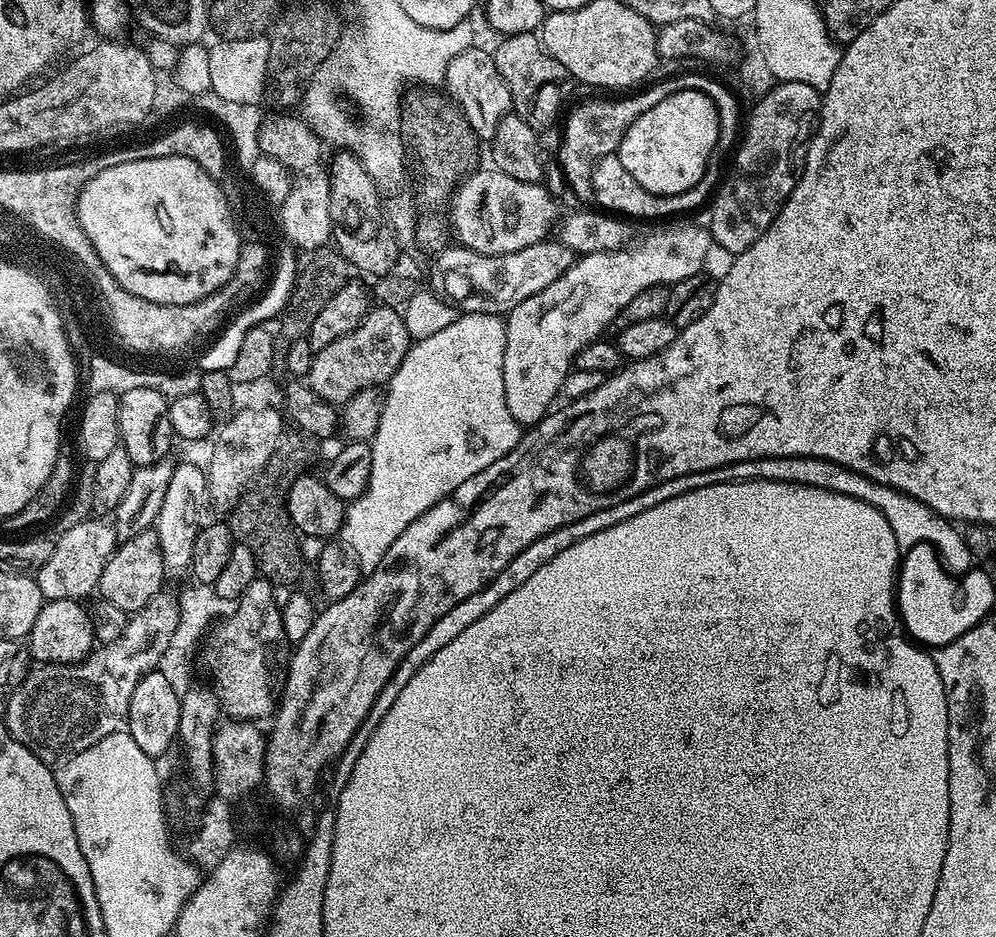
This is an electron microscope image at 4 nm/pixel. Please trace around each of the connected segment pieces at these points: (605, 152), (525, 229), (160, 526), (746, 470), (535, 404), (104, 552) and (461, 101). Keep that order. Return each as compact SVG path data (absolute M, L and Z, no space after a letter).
M620 94L617 96L620 96L617 100L588 100L585 104L578 105L577 108L569 114L568 121L564 124L564 137L560 140L560 168L564 171L564 176L568 179L568 184L572 187L573 194L580 200L586 200L586 202L592 200L592 169L595 168L601 160L609 159L609 157L613 154L619 153L620 143L626 134L626 130L630 130L630 126L634 126L634 122L637 121L638 118L642 118L642 114L640 112L632 112L632 97L630 94Z
M481 167L473 170L456 186L450 201L450 232L455 243L461 248L469 248L478 254L497 256L498 254L514 254L514 250L526 250L526 246L541 244L549 239L548 232L557 227L556 204L550 193L544 189L543 183L531 184L518 182L518 178L510 178L510 174L501 172L495 167Z
M176 464L174 475L170 478L170 486L166 489L166 498L162 498L162 510L158 510L158 518L154 525L158 534L158 546L162 546L162 562L169 573L180 576L192 567L194 554L194 538L198 538L202 527L200 507L206 504L208 478L203 467L196 464Z
M767 456L757 460L743 460L737 464L727 464L725 468L712 468L708 472L695 472L689 476L674 478L670 482L646 490L618 506L598 510L578 522L570 522L570 526L558 526L554 530L550 530L550 534L542 534L542 538L538 538L538 542L530 542L530 546L526 546L526 550L522 550L522 554L515 556L506 566L506 570L502 570L489 584L482 586L482 590L470 594L470 598L462 598L462 602L458 602L458 606L446 610L446 614L442 614L442 618L438 618L438 622L434 622L434 626L430 626L430 630L426 630L426 634L422 634L419 642L408 651L408 659L400 663L399 675L404 678L414 675L416 670L423 666L425 660L434 658L434 654L438 654L438 650L442 650L442 646L454 642L454 638L458 638L458 634L462 634L462 630L466 630L466 626L478 622L478 618L482 618L482 614L486 614L486 610L494 610L494 606L498 606L498 602L502 602L502 598L506 598L506 594L510 594L510 590L518 590L518 586L522 586L522 582L527 582L541 566L546 566L546 562L558 558L558 554L562 554L562 550L574 546L574 542L582 542L582 538L590 538L590 534L598 534L600 528L614 526L618 522L626 522L626 518L634 518L634 514L642 514L642 510L650 510L650 506L658 506L658 502L666 502L666 498L674 498L678 494L698 490L702 486L729 484L735 480L777 480L798 486L812 486L834 494L846 494L846 498L858 498L858 502L866 502L866 506L874 506L874 510L878 510L878 514L882 514L886 518L886 522L890 522L890 530L894 530L894 538L902 550L910 549L918 543L931 544L936 549L936 553L946 569L967 570L973 567L974 561L972 551L968 548L968 541L961 533L959 536L952 529L955 528L953 521L944 519L922 502L907 496L905 492L899 492L890 486L882 486L878 482L874 482L846 466L838 466L838 462L830 462L826 458Z
M688 224L685 228L672 228L668 233L660 232L657 236L646 237L641 244L632 242L613 252L580 256L570 270L558 278L558 282L550 282L546 290L538 290L538 294L514 306L514 310L506 316L506 354L502 362L506 406L512 417L522 426L531 426L544 419L553 411L557 403L556 395L561 395L564 380L573 371L576 355L586 345L601 339L607 333L604 331L615 325L622 310L626 310L626 306L630 306L630 301L642 294L642 290L650 290L659 284L671 286L691 276L701 275L705 271L708 251L713 251L713 248L714 241L707 227L695 228Z
M92 518L96 520L80 520L77 524L72 524L64 533L60 540L55 541L56 549L50 558L38 569L35 569L34 579L36 585L42 590L45 601L49 600L78 600L83 601L84 596L91 592L95 593L100 586L102 570L106 562L111 558L113 552L118 547L115 527L108 524L107 519Z
M473 46L458 54L458 57L454 58L447 67L444 83L449 97L456 101L457 107L470 122L477 139L484 142L491 141L494 130L497 129L502 118L509 115L512 106L503 71L495 55L491 51L488 52L479 46Z

